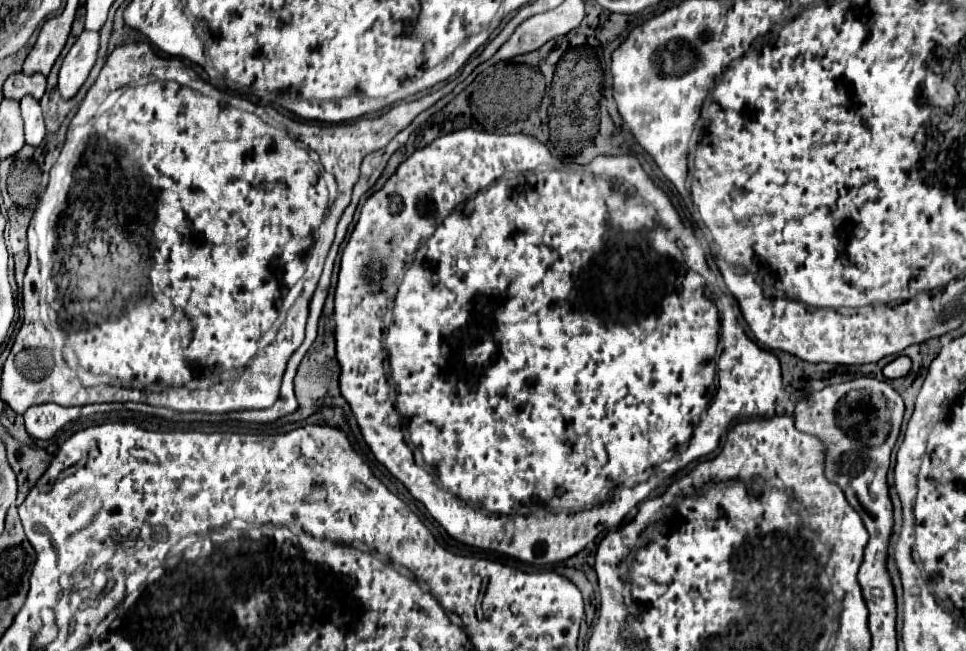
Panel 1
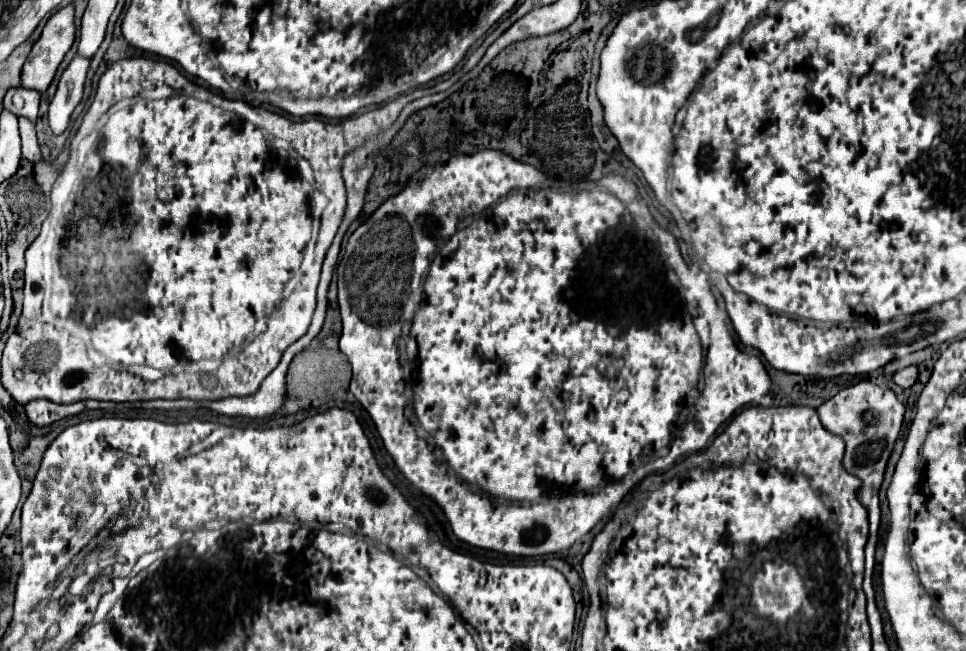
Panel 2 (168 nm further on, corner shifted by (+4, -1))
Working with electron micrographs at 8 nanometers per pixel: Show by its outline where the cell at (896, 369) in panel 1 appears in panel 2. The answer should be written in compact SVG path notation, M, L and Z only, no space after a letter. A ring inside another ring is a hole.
M910 365L910 367L904 367L904 369L894 373L894 383L900 385L902 389L908 389L908 387L914 385L916 377L918 377L918 369L914 365Z

